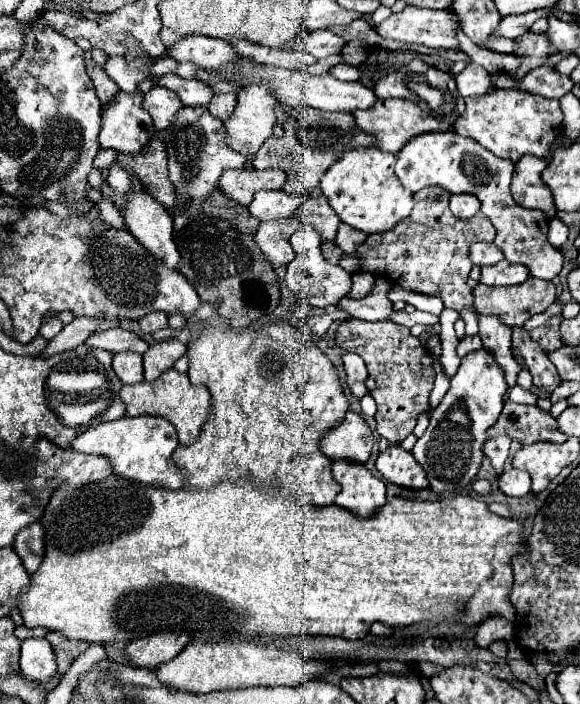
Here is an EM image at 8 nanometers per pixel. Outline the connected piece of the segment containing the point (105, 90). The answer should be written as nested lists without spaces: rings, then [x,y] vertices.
[[[87,52],[85,54],[85,64],[87,64],[87,72],[95,84],[95,90],[97,90],[97,98],[101,100],[101,108],[107,106],[107,102],[111,102],[117,92],[119,92],[119,86],[105,74],[105,70],[101,66],[97,66],[93,60],[91,60],[91,54]]]

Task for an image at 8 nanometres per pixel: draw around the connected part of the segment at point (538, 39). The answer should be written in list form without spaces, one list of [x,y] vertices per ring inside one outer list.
[[[525,32],[523,36],[517,38],[517,50],[513,52],[519,58],[525,56],[539,56],[539,58],[547,58],[551,54],[555,54],[555,50],[549,44],[547,34],[535,34],[535,32]]]

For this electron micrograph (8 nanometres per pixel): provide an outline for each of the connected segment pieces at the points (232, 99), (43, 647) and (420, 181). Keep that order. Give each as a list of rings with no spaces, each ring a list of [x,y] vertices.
[[[233,92],[231,94],[215,94],[209,104],[209,112],[211,112],[211,116],[225,122],[233,114],[235,104],[237,104],[237,96]]]
[[[45,638],[21,642],[21,674],[37,684],[47,684],[57,674],[55,652]]]
[[[435,132],[413,138],[397,154],[395,174],[413,194],[427,186],[441,186],[451,194],[475,194],[481,200],[481,212],[497,230],[495,244],[505,254],[505,260],[527,266],[533,278],[553,280],[563,268],[563,254],[547,242],[547,216],[537,210],[525,210],[513,200],[509,190],[513,168],[513,162],[491,156],[475,140],[457,136],[457,132]]]

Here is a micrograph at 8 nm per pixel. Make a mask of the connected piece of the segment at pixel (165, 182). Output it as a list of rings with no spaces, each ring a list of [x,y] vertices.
[[[151,138],[139,154],[119,154],[117,158],[123,166],[129,166],[137,174],[143,188],[157,202],[161,202],[167,210],[175,206],[175,188],[167,174],[167,152],[161,140]]]

